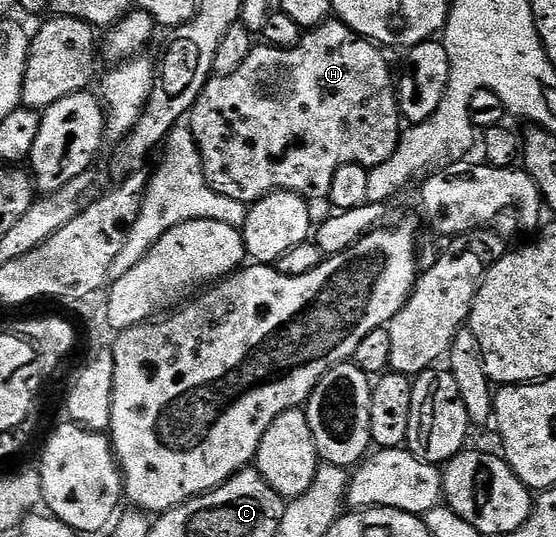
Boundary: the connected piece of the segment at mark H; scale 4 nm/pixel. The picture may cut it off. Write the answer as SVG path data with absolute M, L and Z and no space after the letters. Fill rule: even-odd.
M337 18L327 19L326 23L311 28L302 39L292 48L276 48L265 42L254 46L248 58L244 58L240 70L236 74L214 76L204 86L200 98L194 103L188 123L196 146L200 150L200 158L204 166L204 174L208 178L210 188L228 198L240 201L241 204L251 205L277 190L280 192L294 192L298 196L305 196L307 201L325 201L332 190L332 174L340 170L342 164L363 164L366 168L376 168L384 163L398 149L398 141L404 132L404 121L398 110L398 93L396 91L395 73L390 73L390 64L382 57L383 49L373 40L365 40L357 36L353 30Z

